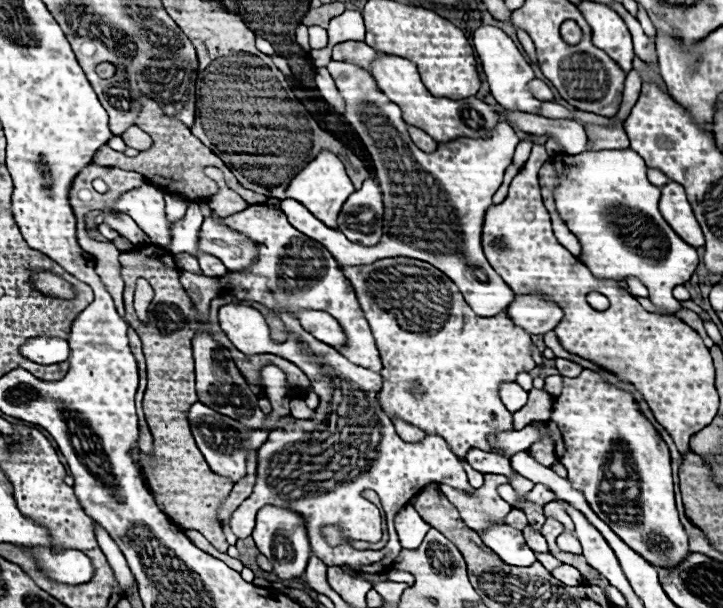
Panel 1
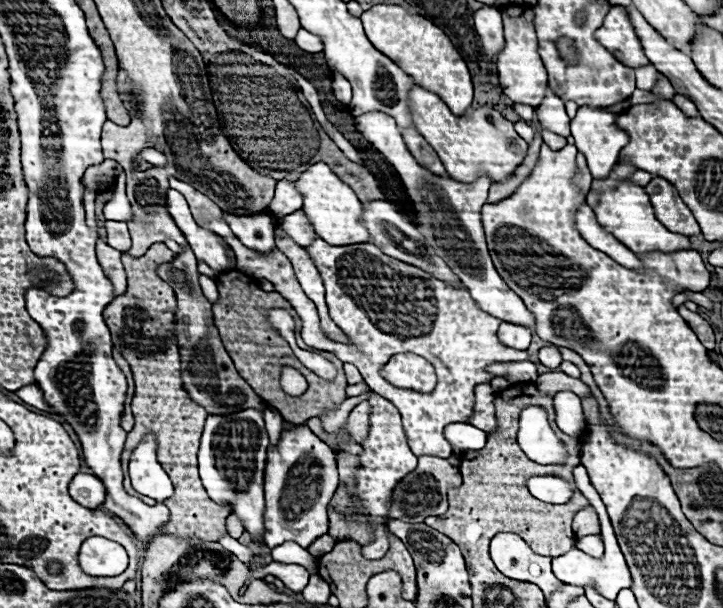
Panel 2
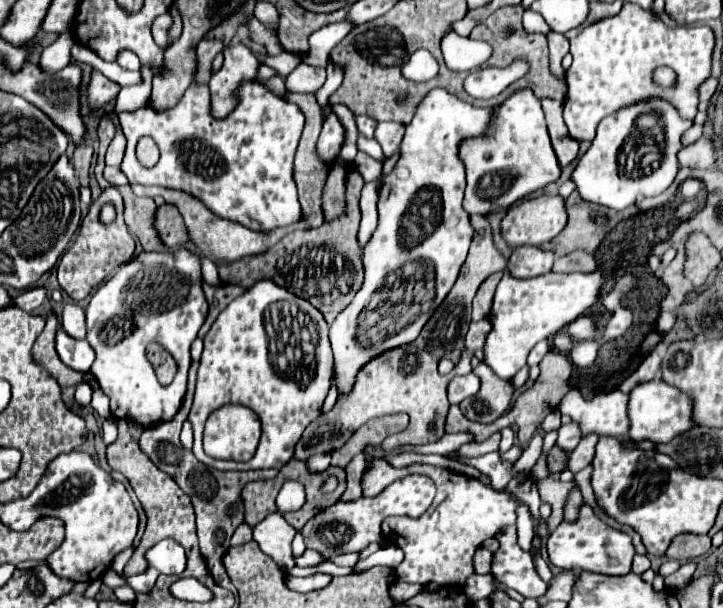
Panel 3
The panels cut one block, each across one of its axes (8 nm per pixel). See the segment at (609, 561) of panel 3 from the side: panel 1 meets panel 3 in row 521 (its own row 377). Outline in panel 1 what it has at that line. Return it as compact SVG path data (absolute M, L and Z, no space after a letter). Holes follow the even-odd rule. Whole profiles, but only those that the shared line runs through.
M582 370L576 378L564 378L564 388L558 398L554 398L550 420L541 430L528 425L522 430L510 430L500 434L490 434L488 442L508 454L514 456L518 450L528 450L530 444L539 441L544 435L554 440L554 450L558 460L568 470L568 480L578 488L586 500L590 502L592 510L646 562L656 568L674 568L688 550L688 534L680 524L676 500L674 500L674 484L672 484L672 470L670 470L670 454L668 446L648 422L648 418L640 412L636 400L616 386L610 386L592 370Z

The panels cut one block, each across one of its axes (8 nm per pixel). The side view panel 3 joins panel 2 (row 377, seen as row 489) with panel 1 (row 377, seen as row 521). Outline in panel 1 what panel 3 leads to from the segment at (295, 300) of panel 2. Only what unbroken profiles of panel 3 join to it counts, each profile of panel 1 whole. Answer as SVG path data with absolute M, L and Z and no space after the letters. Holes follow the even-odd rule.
M382 258L374 264L340 266L340 270L352 282L358 304L370 324L370 332L384 364L380 374L386 382L378 392L380 408L392 420L400 418L412 426L418 426L426 434L442 436L450 450L460 458L464 458L470 448L494 452L486 442L486 436L496 430L512 430L512 414L506 410L506 406L502 406L500 384L514 382L522 370L530 372L536 366L532 360L530 334L514 326L506 312L492 318L476 316L464 302L456 284L428 262L418 262L412 258ZM414 386L424 392L420 398L414 394L402 396L404 390L412 390Z

